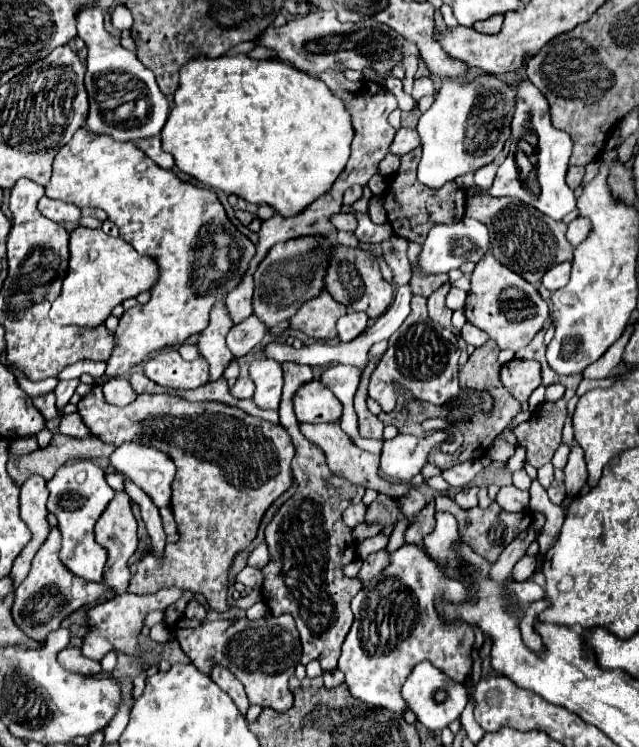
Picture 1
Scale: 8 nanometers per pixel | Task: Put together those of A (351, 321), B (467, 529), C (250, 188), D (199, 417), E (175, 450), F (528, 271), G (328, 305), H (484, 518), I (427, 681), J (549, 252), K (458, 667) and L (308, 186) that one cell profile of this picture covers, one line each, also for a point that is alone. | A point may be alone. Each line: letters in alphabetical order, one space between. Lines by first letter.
A
B H
C L
D E
F J
G
I
K

